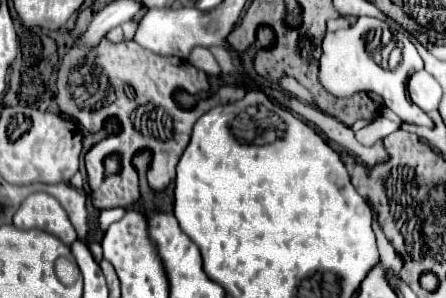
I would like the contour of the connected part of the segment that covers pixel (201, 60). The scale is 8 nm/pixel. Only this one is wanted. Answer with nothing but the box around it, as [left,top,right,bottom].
[188,47,220,75]

